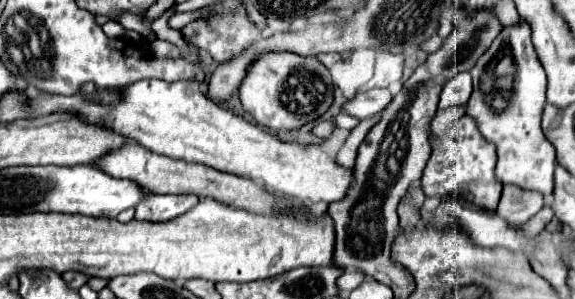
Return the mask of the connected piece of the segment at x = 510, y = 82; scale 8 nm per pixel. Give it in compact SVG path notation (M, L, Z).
M521 21L517 27L505 27L471 69L471 77L473 93L467 103L467 115L475 119L479 133L497 147L497 179L503 185L517 185L529 191L535 189L549 199L553 193L555 149L541 131L547 75L531 45L529 25Z

